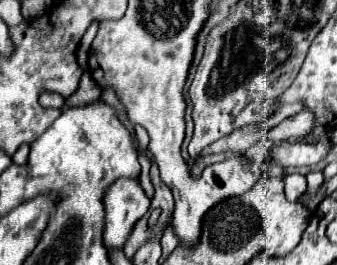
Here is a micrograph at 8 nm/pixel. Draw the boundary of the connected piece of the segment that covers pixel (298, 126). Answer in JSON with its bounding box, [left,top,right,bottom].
[266,111,312,141]

